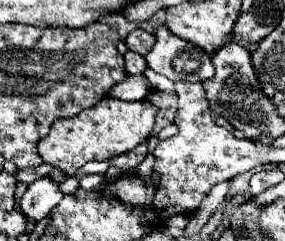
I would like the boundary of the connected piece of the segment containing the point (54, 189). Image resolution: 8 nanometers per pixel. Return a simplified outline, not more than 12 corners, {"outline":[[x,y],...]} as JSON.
{"outline":[[40,178],[20,200],[26,218],[40,222],[62,200],[58,184]]}

